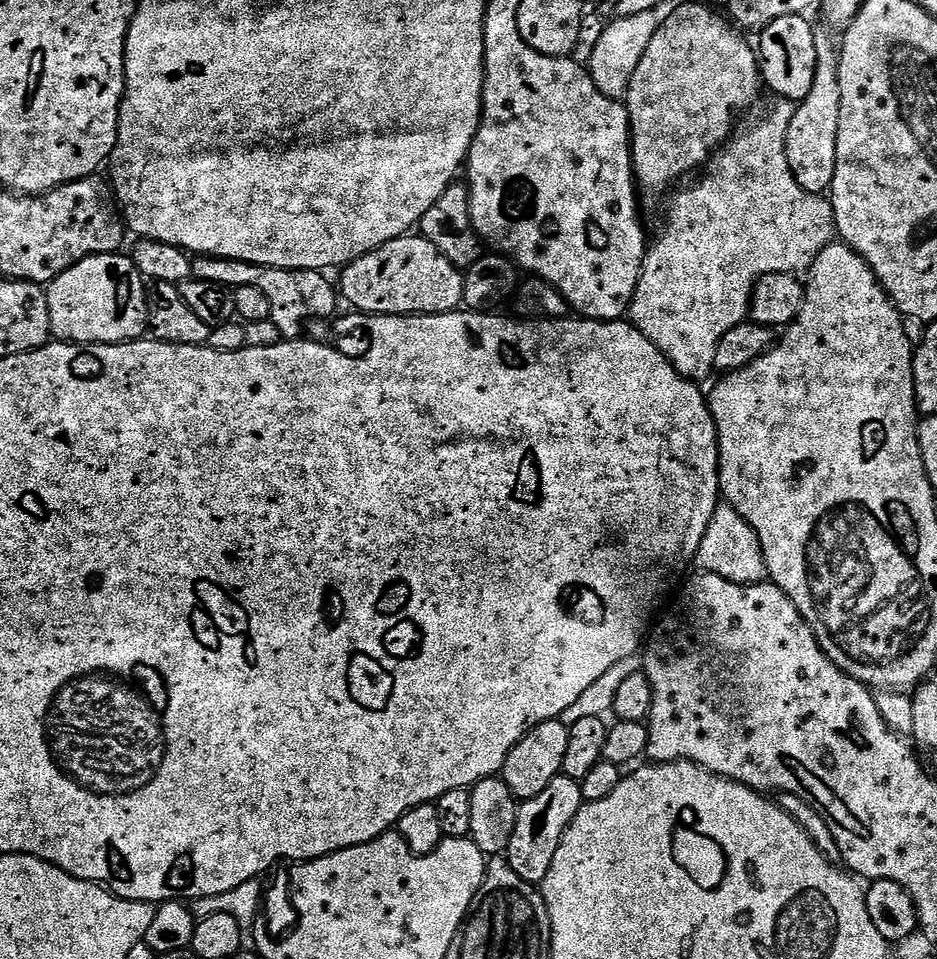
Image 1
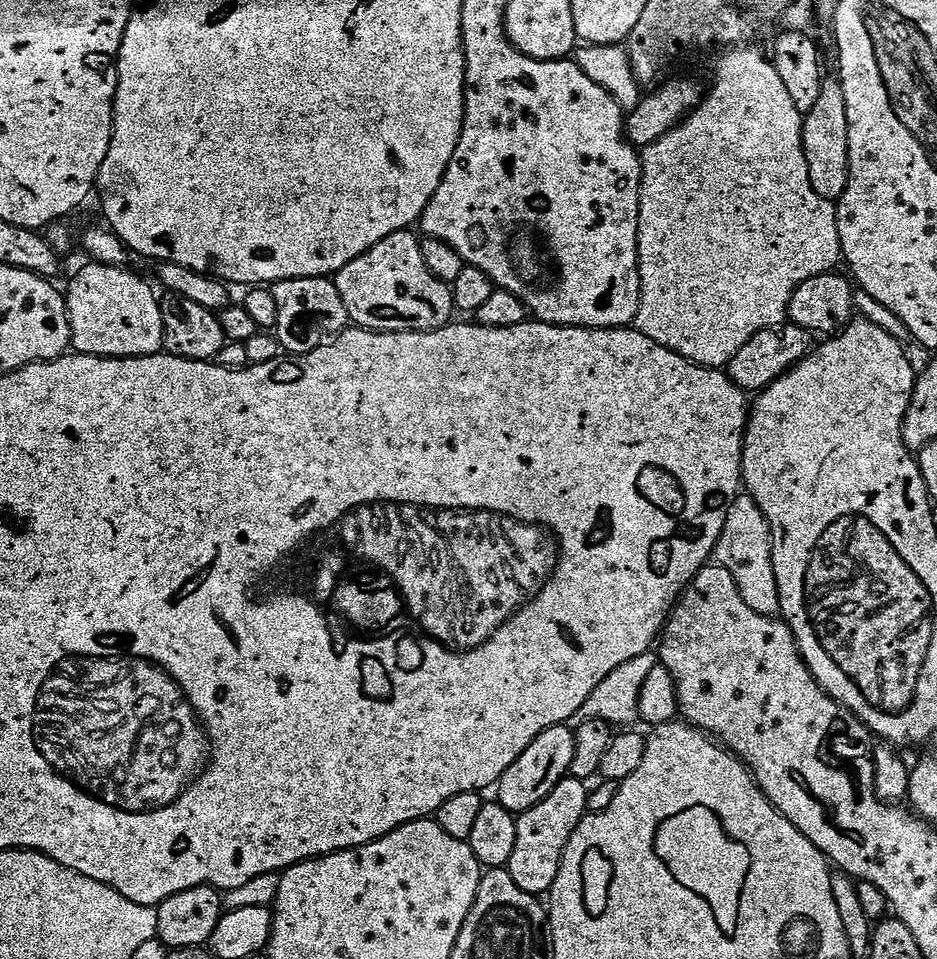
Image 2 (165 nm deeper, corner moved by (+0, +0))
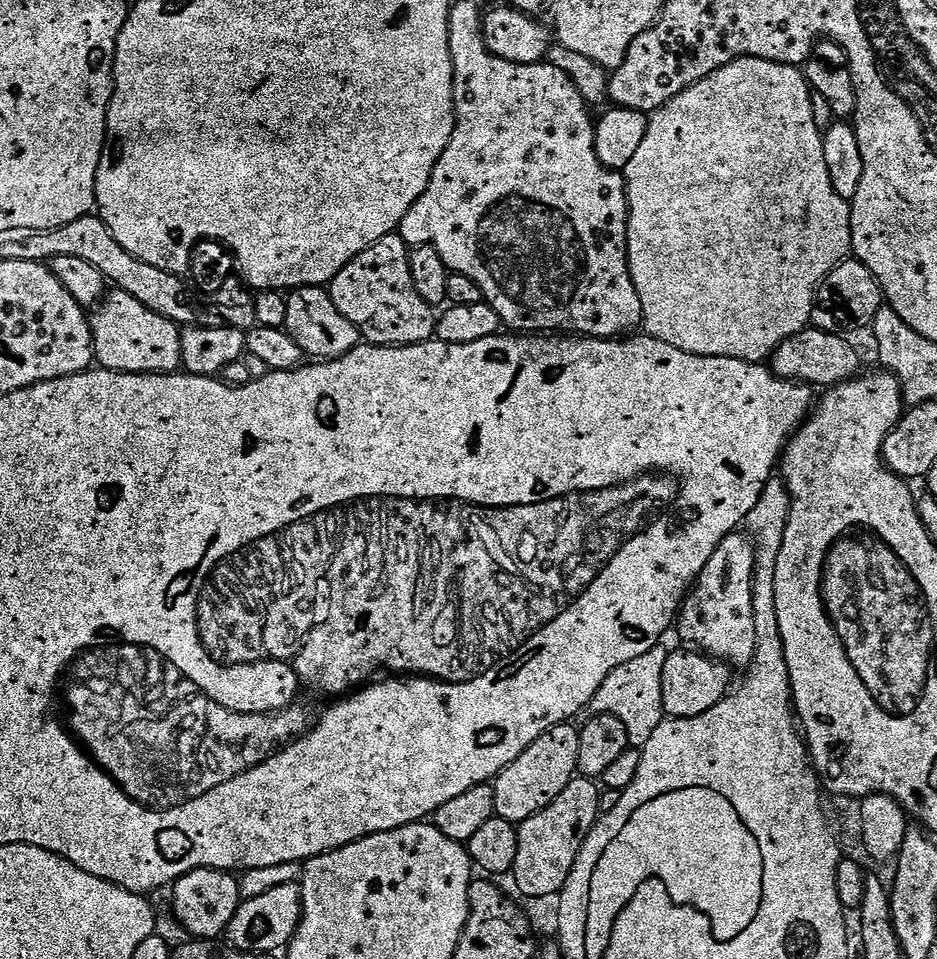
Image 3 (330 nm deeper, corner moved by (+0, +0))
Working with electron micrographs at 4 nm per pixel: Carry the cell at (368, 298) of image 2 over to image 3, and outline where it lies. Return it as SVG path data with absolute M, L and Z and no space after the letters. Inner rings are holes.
M399 234L387 236L355 256L332 279L330 291L334 306L354 322L361 337L369 344L420 344L436 336L438 312L415 289L409 251L409 245Z

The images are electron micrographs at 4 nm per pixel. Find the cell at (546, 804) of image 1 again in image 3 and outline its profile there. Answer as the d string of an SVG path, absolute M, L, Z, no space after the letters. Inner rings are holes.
M573 778L546 810L538 810L518 825L518 858L511 875L516 876L516 888L522 895L532 900L555 897L566 886L566 878L570 878L570 870L574 870L574 862L600 816L601 789L596 784L592 778Z

